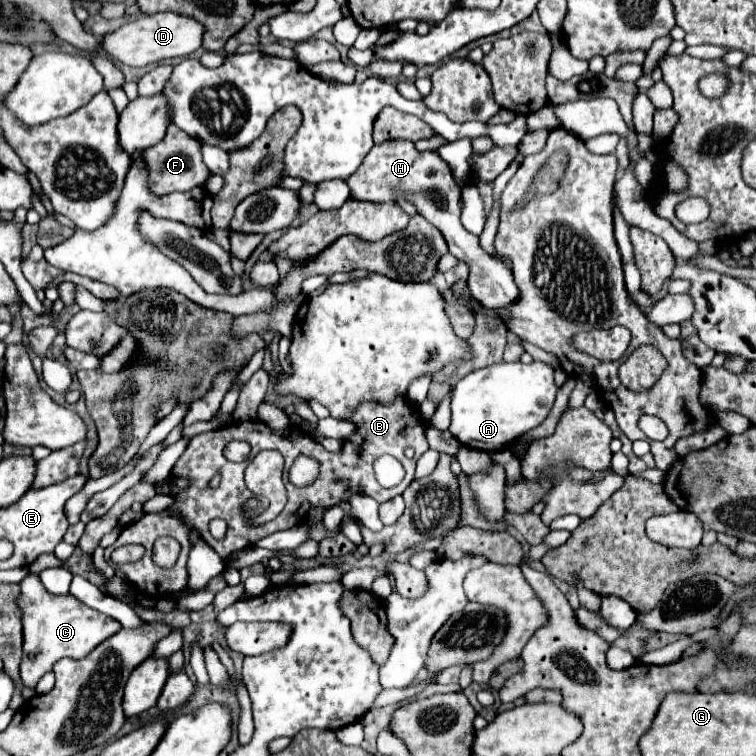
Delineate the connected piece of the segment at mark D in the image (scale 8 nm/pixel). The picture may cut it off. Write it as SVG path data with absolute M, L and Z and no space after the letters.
M158 12L158 14L144 16L136 22L124 24L114 32L104 34L102 42L100 42L100 52L126 66L144 68L144 66L160 62L164 58L174 58L174 56L184 58L184 56L196 52L202 46L202 30L204 28L194 18L184 18L174 12Z

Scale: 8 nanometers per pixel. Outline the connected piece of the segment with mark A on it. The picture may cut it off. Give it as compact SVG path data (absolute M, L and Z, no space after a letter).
M502 362L470 372L454 386L450 396L450 434L472 450L496 452L510 448L510 444L514 444L524 432L536 428L552 410L558 392L552 374L554 370L542 362Z

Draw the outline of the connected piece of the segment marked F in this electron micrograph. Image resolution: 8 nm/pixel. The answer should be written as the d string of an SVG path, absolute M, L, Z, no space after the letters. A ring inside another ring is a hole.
M172 124L168 126L166 136L158 144L142 152L142 164L150 168L150 192L154 192L156 196L166 196L172 192L188 192L200 186L202 180L206 180L208 176L208 168L202 162L198 140L194 140L194 136L190 136L188 132L182 132Z

